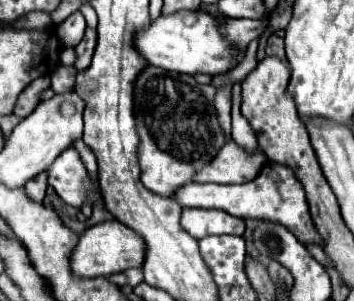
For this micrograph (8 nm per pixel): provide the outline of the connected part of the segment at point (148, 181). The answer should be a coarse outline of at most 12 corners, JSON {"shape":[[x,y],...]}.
{"shape":[[147,65],[133,93],[143,185],[171,195],[225,145],[215,87]]}

